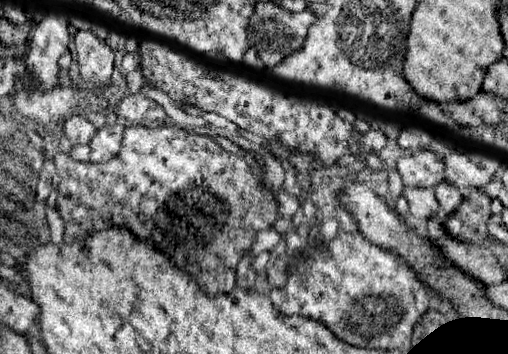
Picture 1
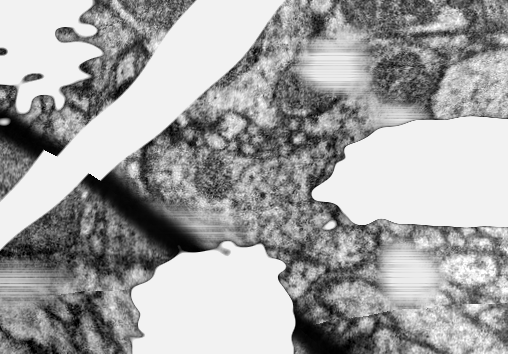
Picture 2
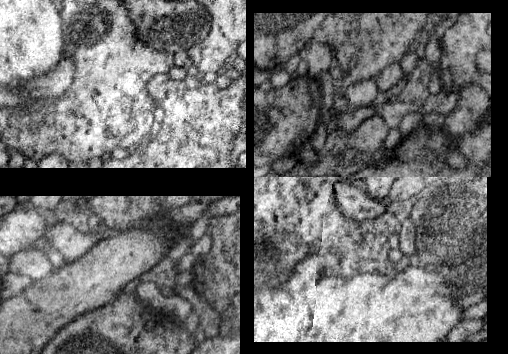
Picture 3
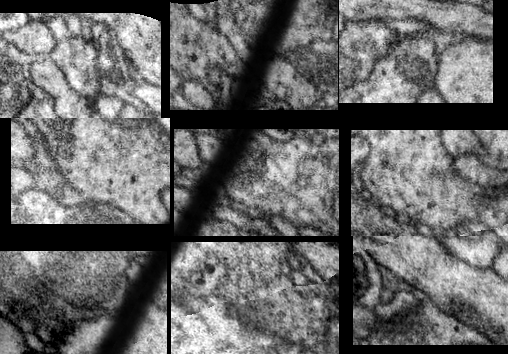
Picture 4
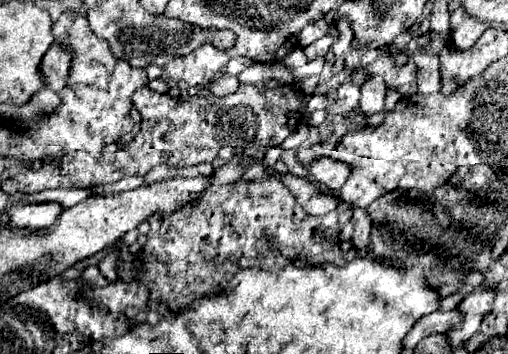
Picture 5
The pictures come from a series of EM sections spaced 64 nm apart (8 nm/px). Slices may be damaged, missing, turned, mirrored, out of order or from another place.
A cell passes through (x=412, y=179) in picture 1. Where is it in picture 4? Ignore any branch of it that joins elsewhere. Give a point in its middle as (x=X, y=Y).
(x=480, y=254)

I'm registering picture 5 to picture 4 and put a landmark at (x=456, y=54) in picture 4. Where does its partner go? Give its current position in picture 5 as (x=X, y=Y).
(x=34, y=14)

